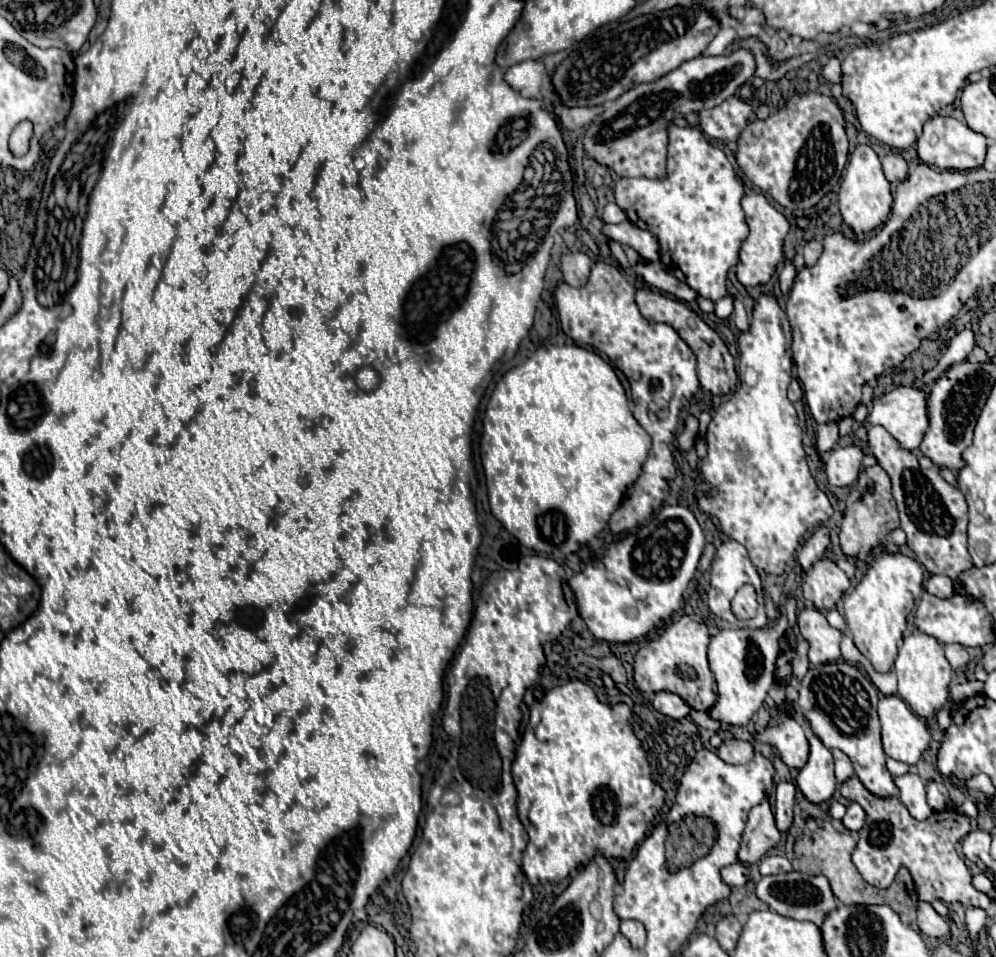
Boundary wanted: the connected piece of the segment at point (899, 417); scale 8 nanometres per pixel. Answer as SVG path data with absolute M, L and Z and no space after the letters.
M896 387L874 399L868 421L882 425L902 449L914 451L928 427L926 395L918 389Z

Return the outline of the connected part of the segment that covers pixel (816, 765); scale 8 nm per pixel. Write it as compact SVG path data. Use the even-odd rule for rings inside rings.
M814 733L808 737L808 743L810 743L810 759L800 769L796 785L808 801L824 803L826 799L832 797L836 789L834 759L830 749Z

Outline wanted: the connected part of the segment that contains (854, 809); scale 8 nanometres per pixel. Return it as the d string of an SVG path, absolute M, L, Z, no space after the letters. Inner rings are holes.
M848 803L846 815L844 815L842 823L844 823L846 829L858 831L858 829L862 829L862 825L864 825L864 817L866 817L866 813L864 813L864 809L862 809L858 803Z

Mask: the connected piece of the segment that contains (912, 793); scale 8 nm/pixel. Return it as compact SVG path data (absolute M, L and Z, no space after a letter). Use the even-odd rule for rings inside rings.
M906 773L900 777L894 777L894 785L900 791L900 801L908 809L908 813L918 819L926 821L934 809L926 803L926 791L924 791L924 781L918 775Z

